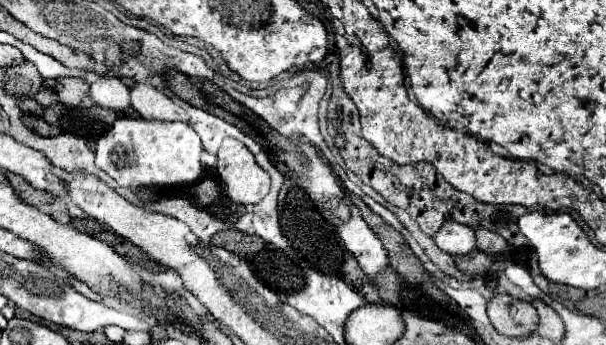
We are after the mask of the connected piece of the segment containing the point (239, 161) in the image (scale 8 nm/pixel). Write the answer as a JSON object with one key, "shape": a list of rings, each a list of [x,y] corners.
{"shape":[[[235,138],[223,140],[217,154],[217,174],[225,196],[237,204],[257,204],[269,192],[269,174]]]}

